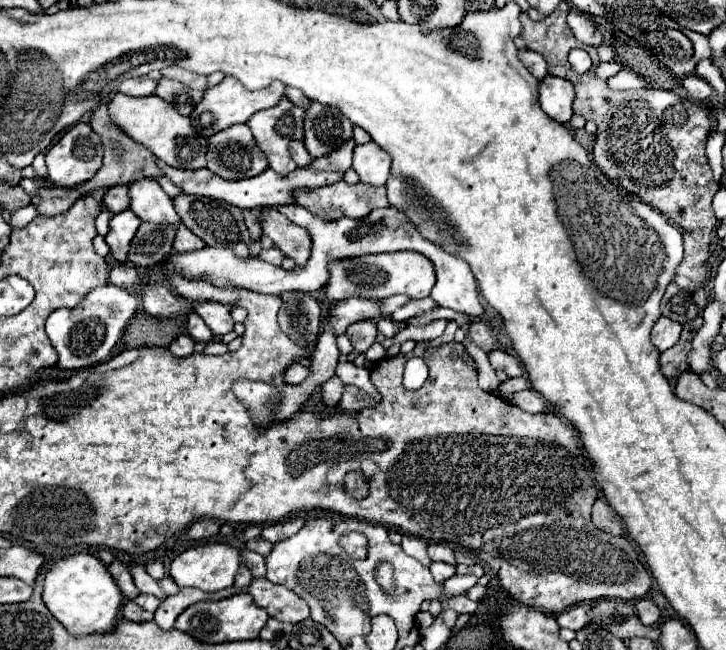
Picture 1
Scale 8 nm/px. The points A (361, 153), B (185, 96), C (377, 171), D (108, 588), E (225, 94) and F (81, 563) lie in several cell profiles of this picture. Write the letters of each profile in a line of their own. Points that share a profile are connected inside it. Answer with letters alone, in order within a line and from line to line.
A C
B
D F
E

